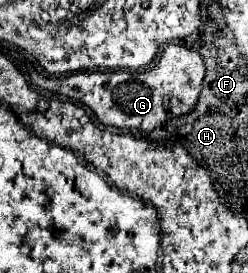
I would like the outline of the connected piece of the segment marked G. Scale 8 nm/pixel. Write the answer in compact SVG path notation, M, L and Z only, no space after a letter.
M170 44L164 48L158 64L142 72L78 72L64 78L46 78L42 74L32 74L32 82L40 88L84 102L92 108L102 124L150 132L170 118L164 108L166 94L174 94L174 116L180 116L194 108L202 90L204 76L205 65L198 52Z

